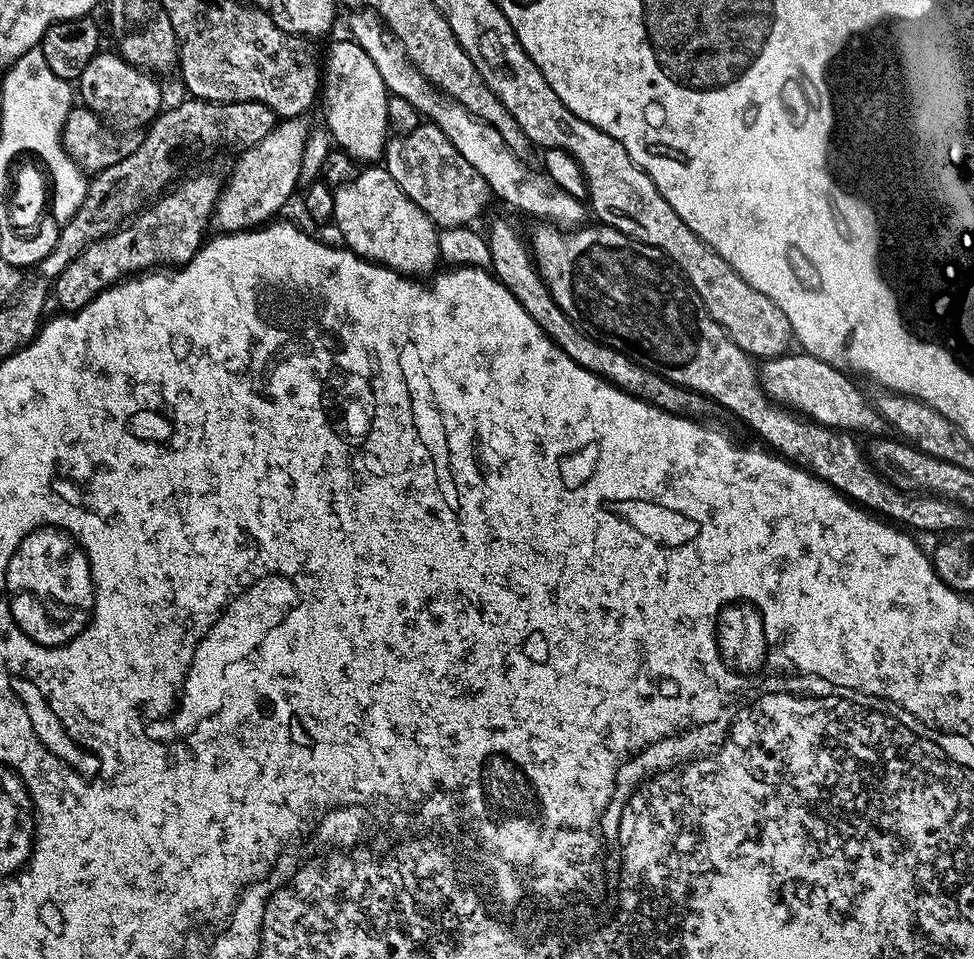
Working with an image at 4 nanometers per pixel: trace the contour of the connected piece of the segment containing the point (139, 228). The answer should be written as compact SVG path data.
M204 172L201 176L192 176L178 184L148 206L153 208L146 209L144 213L141 211L123 226L86 245L61 270L60 275L54 280L54 295L61 309L83 308L87 301L95 300L97 292L105 292L129 274L152 270L157 266L183 266L196 256L202 244L200 235L204 232L204 223L209 223L216 207L216 200L220 196L222 180Z

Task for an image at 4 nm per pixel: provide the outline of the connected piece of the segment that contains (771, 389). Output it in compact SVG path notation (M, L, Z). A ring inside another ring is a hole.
M788 352L765 359L759 383L774 400L786 403L807 419L831 428L851 432L874 432L884 426L883 417L866 400L863 392L840 370L823 357L805 352ZM860 431L860 432L859 432Z

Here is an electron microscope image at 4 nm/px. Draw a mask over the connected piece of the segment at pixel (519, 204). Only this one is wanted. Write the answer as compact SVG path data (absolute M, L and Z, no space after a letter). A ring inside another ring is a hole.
M368 10L365 16L356 16L352 20L351 39L370 56L371 61L378 68L389 93L406 98L412 106L420 111L421 117L436 124L452 142L460 154L486 178L491 195L505 200L512 208L522 212L530 212L544 222L551 222L557 226L580 226L585 223L586 204L579 196L571 196L559 186L549 180L543 171L528 172L521 157L506 146L502 134L492 124L475 116L466 106L444 95L431 80L427 80L417 68L408 61L400 45L382 27L382 21L375 12Z

